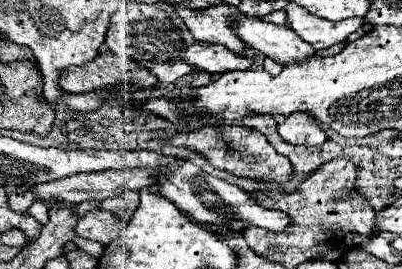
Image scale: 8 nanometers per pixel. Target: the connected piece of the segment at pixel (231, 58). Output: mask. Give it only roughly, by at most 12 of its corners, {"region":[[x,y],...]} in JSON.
{"region":[[192,44],[184,60],[208,74],[248,70],[222,44]]}

